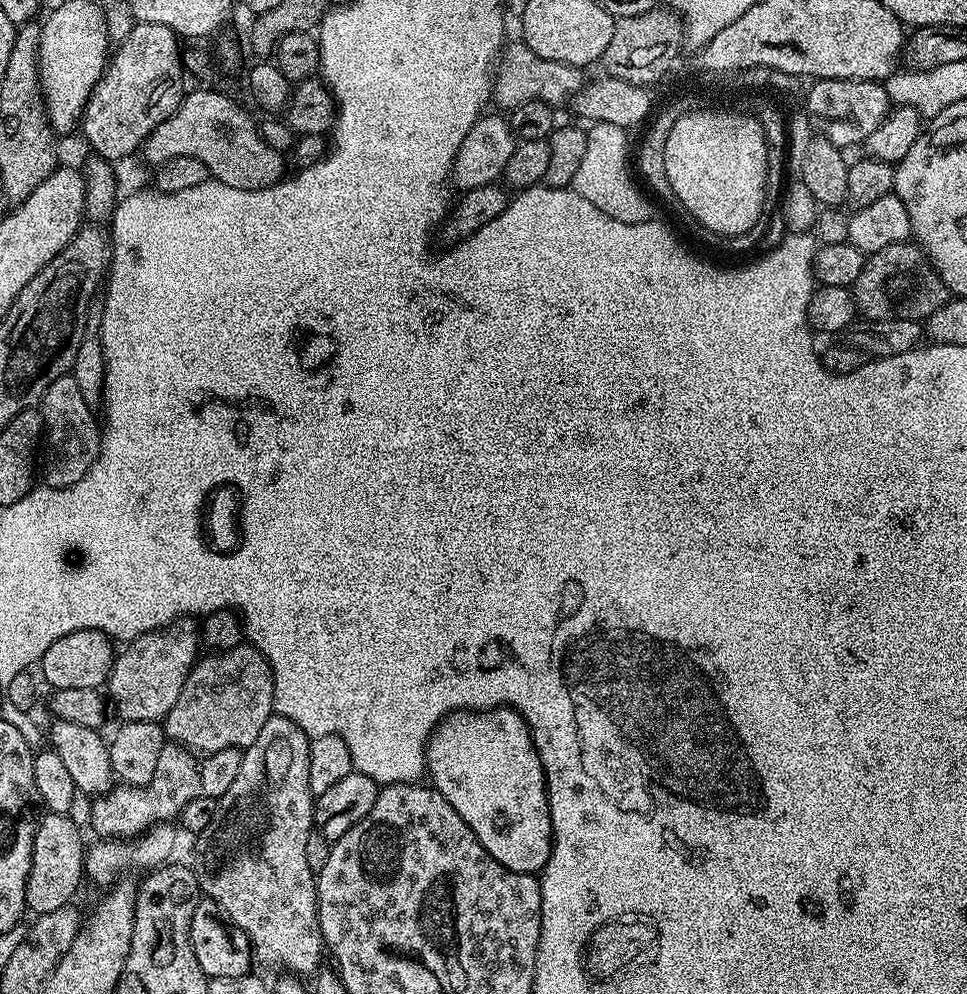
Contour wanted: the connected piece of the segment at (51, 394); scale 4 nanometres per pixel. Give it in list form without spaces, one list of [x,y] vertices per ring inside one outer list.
[[[70,374],[58,377],[40,399],[38,409],[44,419],[42,437],[42,466],[44,462],[43,483],[49,488],[65,488],[86,470],[98,458],[100,453],[101,425],[98,416],[92,413],[93,405],[84,397],[78,382]]]

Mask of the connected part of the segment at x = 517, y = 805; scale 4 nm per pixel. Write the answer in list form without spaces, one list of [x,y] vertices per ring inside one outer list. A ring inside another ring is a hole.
[[[490,708],[483,712],[450,712],[436,726],[436,731],[428,737],[428,746],[426,749],[426,772],[430,777],[431,783],[437,792],[442,794],[442,798],[446,798],[446,802],[450,802],[450,806],[454,806],[454,810],[458,810],[458,818],[462,818],[462,822],[466,822],[466,826],[470,826],[470,830],[474,834],[474,838],[478,838],[478,842],[490,854],[490,858],[494,858],[501,866],[508,868],[512,872],[526,872],[529,874],[539,874],[543,872],[548,864],[548,860],[552,857],[552,815],[550,814],[550,806],[548,805],[548,787],[546,786],[546,778],[542,770],[542,762],[538,750],[532,741],[532,731],[528,728],[528,723],[524,721],[523,716],[519,716],[513,708]]]

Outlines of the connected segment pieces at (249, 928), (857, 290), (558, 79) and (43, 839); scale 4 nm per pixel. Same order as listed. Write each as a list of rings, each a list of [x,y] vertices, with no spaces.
[[[274,714],[262,726],[262,734],[254,738],[254,742],[246,749],[243,749],[238,766],[238,778],[230,782],[230,790],[226,790],[216,800],[216,812],[213,820],[199,835],[195,837],[196,842],[196,864],[194,871],[198,877],[198,886],[201,893],[207,899],[212,900],[220,913],[233,928],[240,928],[248,936],[252,943],[252,955],[255,963],[264,968],[284,968],[285,973],[295,974],[300,978],[308,978],[321,967],[320,952],[324,948],[324,940],[320,936],[320,923],[318,922],[318,902],[316,901],[316,878],[317,873],[310,870],[306,863],[306,838],[314,830],[314,797],[310,790],[310,750],[312,745],[310,737],[296,725],[290,722],[290,718]]]
[[[915,242],[886,246],[886,250],[871,253],[865,259],[862,274],[858,274],[850,291],[856,299],[859,315],[872,322],[886,319],[924,322],[930,314],[934,314],[934,310],[950,299],[942,278]]]
[[[523,42],[509,43],[503,49],[498,63],[494,68],[494,100],[495,103],[505,104],[508,110],[517,108],[526,102],[546,102],[553,106],[567,105],[572,97],[584,87],[585,73],[573,64],[554,62],[550,58],[542,58],[534,54]]]
[[[48,812],[39,817],[36,825],[30,874],[26,882],[26,908],[36,916],[69,907],[73,903],[72,895],[80,888],[80,879],[85,879],[86,841],[72,818],[63,812]]]

